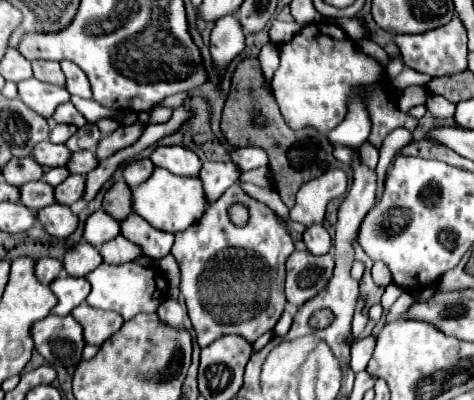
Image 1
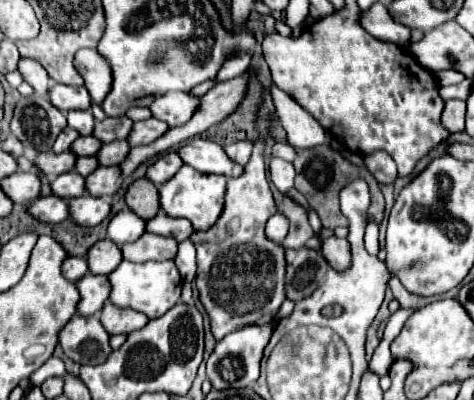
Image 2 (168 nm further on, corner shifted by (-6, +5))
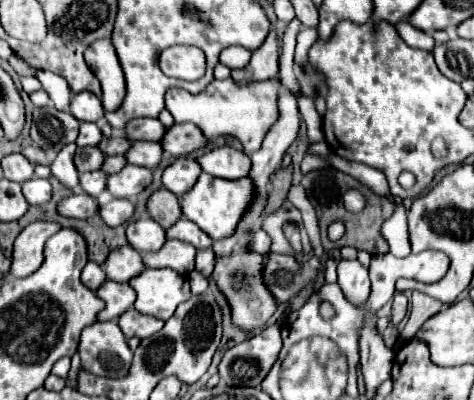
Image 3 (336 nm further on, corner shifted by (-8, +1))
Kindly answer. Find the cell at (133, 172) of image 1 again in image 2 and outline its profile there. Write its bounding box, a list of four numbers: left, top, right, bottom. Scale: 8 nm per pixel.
[146,149,182,185]

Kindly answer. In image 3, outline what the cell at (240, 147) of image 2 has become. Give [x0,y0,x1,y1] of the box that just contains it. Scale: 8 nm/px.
[166,77,280,153]

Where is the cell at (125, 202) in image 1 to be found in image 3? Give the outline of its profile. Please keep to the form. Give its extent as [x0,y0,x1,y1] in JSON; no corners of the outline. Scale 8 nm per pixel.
[148,189,184,229]

